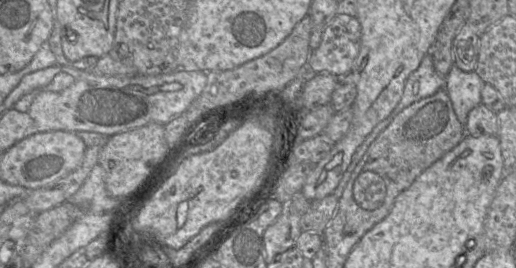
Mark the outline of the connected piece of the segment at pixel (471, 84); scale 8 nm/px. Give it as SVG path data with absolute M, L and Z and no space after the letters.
M453 64L445 78L445 90L454 112L465 128L469 111L481 103L481 89L485 82L473 70L465 72Z

